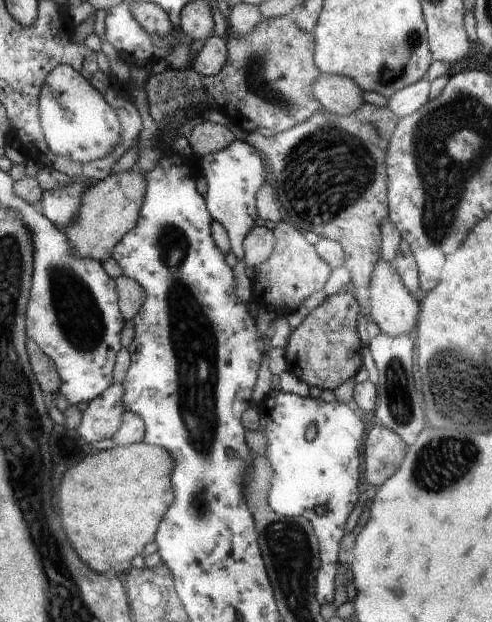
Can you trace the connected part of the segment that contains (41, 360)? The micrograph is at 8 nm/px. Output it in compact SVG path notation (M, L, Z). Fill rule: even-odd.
M31 338L28 340L27 347L34 377L36 377L44 394L58 392L62 386L61 376L52 359L49 359Z

